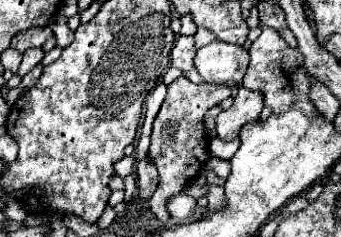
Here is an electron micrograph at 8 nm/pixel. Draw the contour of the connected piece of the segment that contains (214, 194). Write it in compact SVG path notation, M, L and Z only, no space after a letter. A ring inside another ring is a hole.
M209 186L209 210L223 210L225 208L225 192L219 186Z

